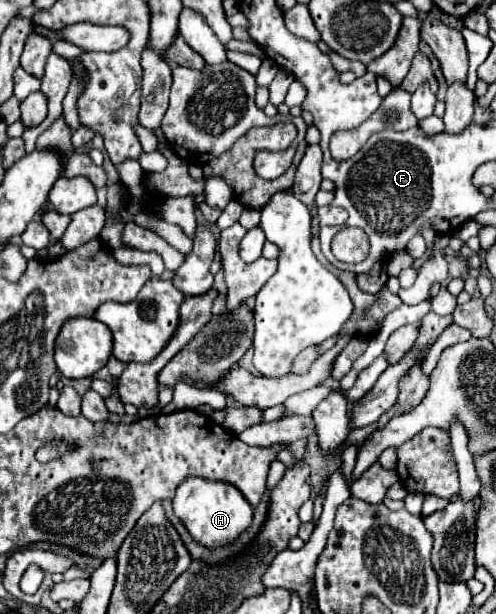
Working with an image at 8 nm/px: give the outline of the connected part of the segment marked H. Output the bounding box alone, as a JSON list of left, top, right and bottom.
[174,476,252,546]

